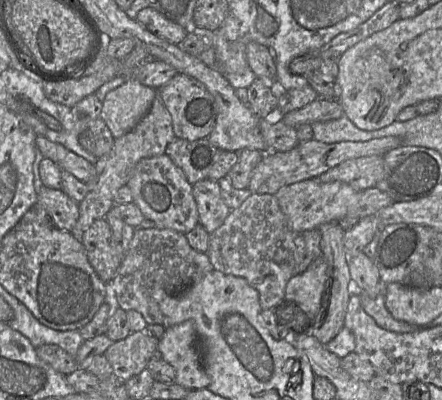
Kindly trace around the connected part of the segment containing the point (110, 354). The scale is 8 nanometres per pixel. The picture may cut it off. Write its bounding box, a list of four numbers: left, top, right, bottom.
[104,330,159,381]

